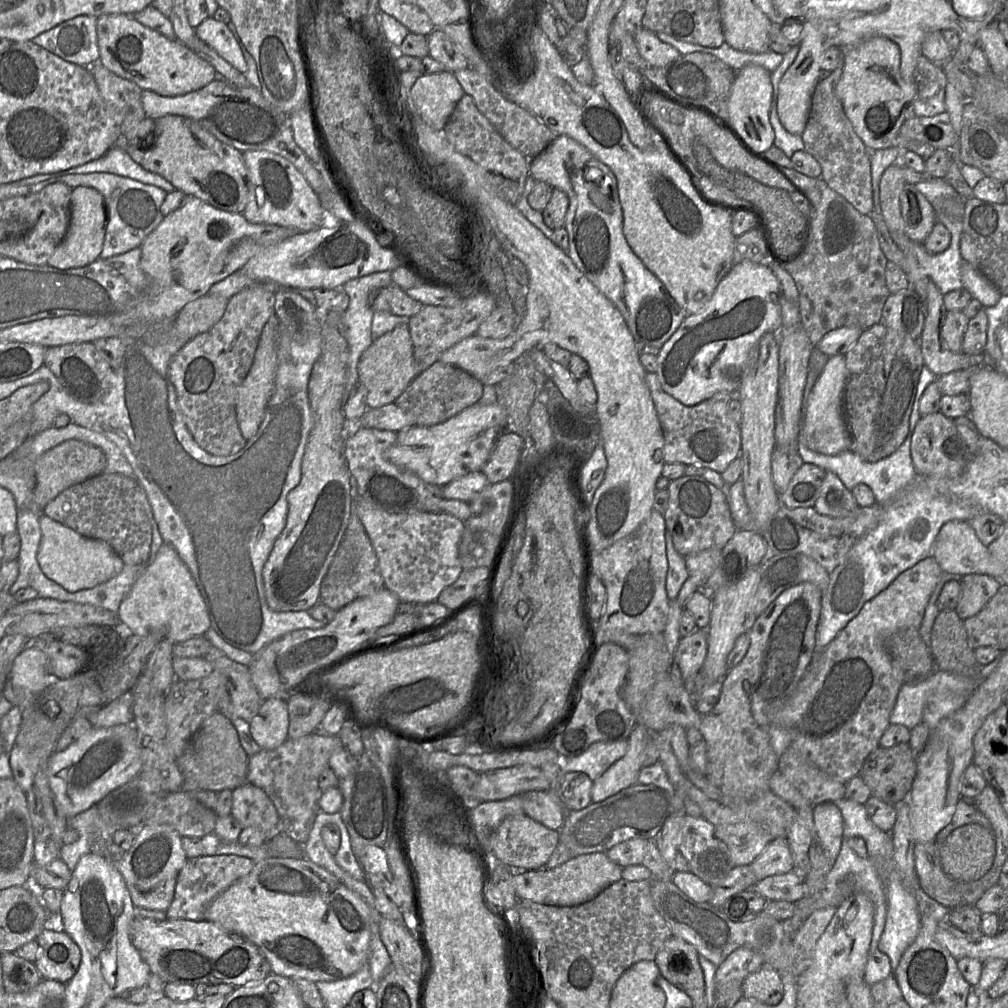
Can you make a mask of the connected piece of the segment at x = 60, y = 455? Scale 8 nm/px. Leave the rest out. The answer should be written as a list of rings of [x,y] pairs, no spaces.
[[[80,440],[64,441],[43,453],[36,460],[34,466],[36,484],[33,501],[39,509],[43,509],[65,489],[103,473],[105,466],[106,456],[101,449]]]

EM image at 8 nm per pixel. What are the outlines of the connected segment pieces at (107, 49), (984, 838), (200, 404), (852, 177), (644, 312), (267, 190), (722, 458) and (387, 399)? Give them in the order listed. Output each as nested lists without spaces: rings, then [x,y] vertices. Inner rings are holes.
[[[105,14],[97,17],[97,42],[99,63],[121,78],[130,80],[142,90],[149,90],[162,96],[179,96],[199,90],[215,79],[216,70],[192,49],[177,39],[168,38],[158,31],[138,22],[125,14]]]
[[[962,799],[956,805],[951,822],[937,834],[933,841],[915,843],[913,847],[915,871],[921,888],[947,909],[975,905],[985,892],[998,883],[1007,859],[1005,853],[1001,862],[998,861],[999,852],[999,842],[989,820]],[[962,823],[967,826],[958,828]],[[952,828],[955,830],[943,843],[940,858],[935,857],[935,851]]]
[[[255,282],[229,298],[219,321],[205,334],[197,336],[181,348],[169,364],[167,377],[175,391],[182,419],[194,441],[209,454],[229,456],[239,452],[246,444],[236,418],[237,392],[251,368],[262,330],[268,319],[275,315],[276,289],[275,284]]]
[[[842,65],[831,74],[819,80],[812,95],[812,104],[804,131],[801,133],[805,150],[809,152],[821,165],[821,177],[830,188],[843,196],[860,213],[871,215],[873,211],[873,197],[871,185],[870,150],[856,134],[850,120],[843,109],[842,102],[837,95],[837,84],[843,72]]]
[[[560,135],[541,154],[530,160],[530,173],[535,180],[547,183],[553,189],[562,190],[569,198],[564,228],[569,236],[567,254],[574,265],[620,312],[636,342],[640,341],[660,349],[688,314],[628,245],[623,234],[623,212],[613,172],[576,140],[567,135]],[[584,167],[596,169],[601,174],[595,175],[595,180],[588,181],[583,176]]]
[[[245,151],[242,154],[251,182],[249,199],[242,212],[248,222],[283,226],[298,232],[321,227],[325,209],[317,193],[292,162],[269,151]]]
[[[647,372],[645,379],[663,430],[663,457],[666,463],[696,465],[721,474],[727,469],[733,460],[741,457],[740,424],[732,420],[727,414],[728,404],[736,393],[726,391],[718,392],[711,398],[695,406],[685,406],[663,390],[656,372]]]
[[[373,312],[371,332],[373,342],[358,362],[358,381],[365,387],[368,409],[395,402],[409,383],[424,370],[418,370],[411,336],[407,327],[409,317],[389,312]]]

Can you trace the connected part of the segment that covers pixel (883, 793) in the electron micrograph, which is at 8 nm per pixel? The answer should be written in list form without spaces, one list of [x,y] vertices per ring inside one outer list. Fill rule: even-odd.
[[[899,744],[890,748],[878,747],[865,760],[860,775],[872,796],[892,805],[902,803],[909,794],[916,774],[916,755],[909,744]]]

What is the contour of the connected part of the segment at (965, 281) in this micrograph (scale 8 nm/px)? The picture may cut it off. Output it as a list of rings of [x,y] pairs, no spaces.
[[[964,262],[961,267],[961,282],[971,297],[978,300],[985,308],[995,306],[1002,297],[998,289],[980,271],[967,262]]]

